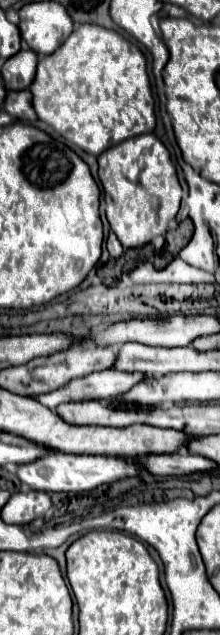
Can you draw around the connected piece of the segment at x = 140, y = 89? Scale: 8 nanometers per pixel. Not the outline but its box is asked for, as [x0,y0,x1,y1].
[30,24,156,156]

